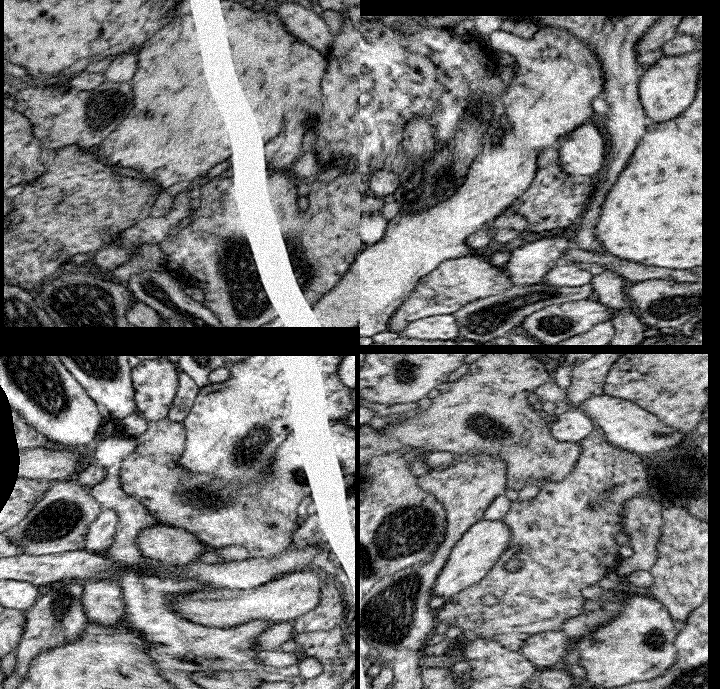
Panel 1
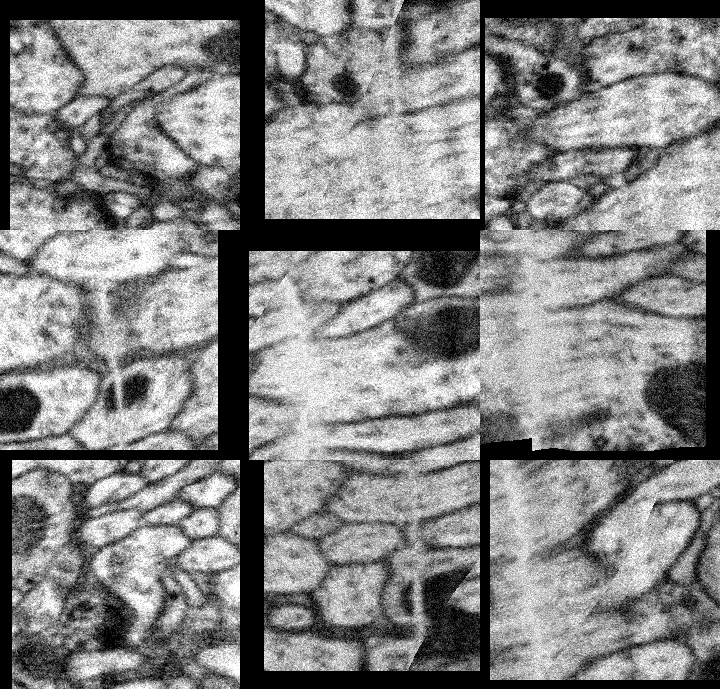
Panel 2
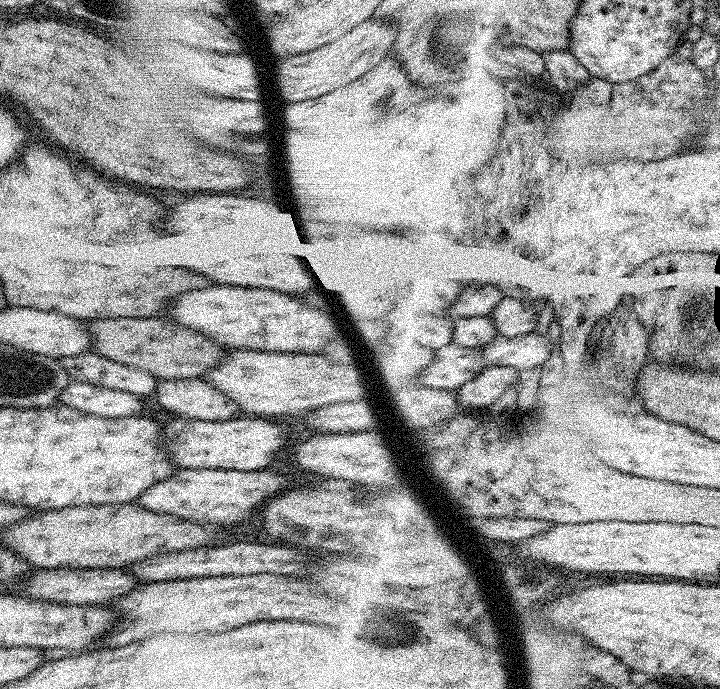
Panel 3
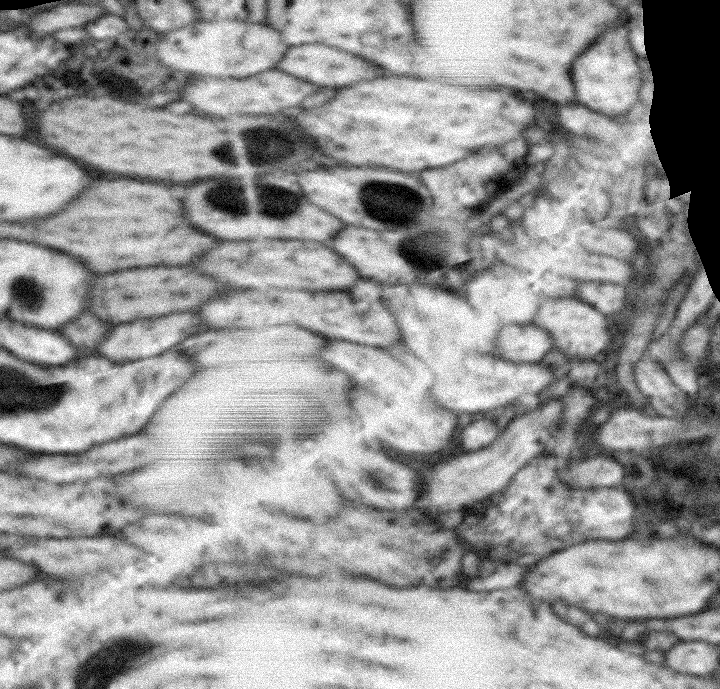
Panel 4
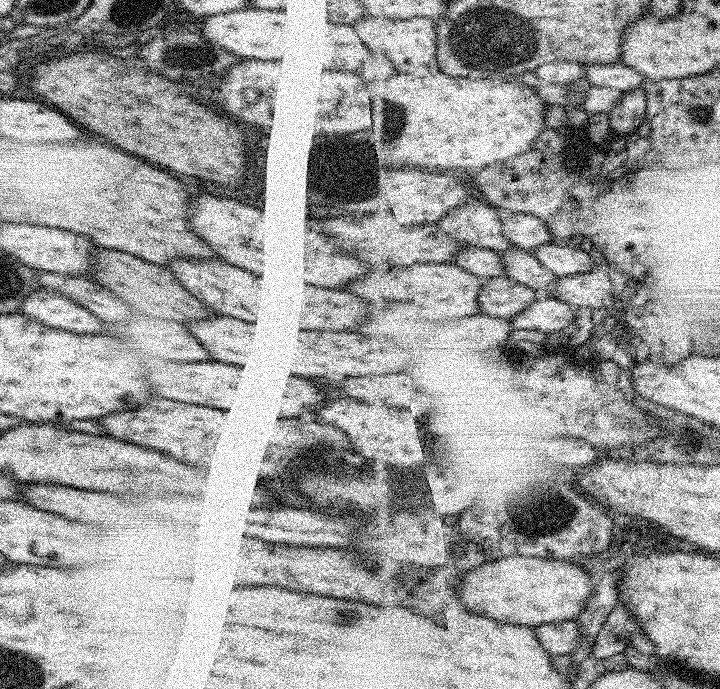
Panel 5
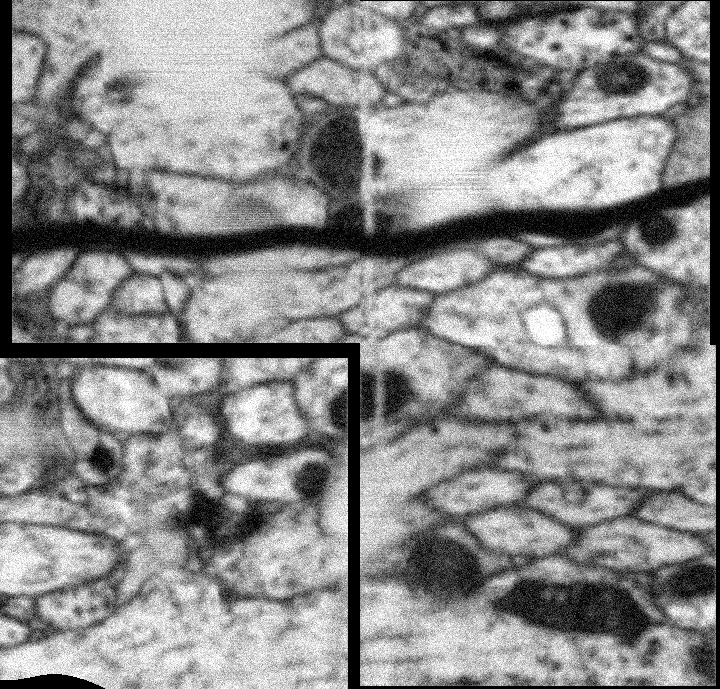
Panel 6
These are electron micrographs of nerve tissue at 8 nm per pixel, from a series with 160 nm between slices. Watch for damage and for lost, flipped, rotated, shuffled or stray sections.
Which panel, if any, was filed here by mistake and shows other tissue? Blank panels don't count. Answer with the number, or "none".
1

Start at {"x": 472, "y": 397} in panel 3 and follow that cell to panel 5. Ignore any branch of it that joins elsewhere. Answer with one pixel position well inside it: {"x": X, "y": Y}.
{"x": 549, "y": 316}

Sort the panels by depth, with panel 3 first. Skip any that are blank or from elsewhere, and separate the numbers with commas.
3, 5, 2, 4, 6

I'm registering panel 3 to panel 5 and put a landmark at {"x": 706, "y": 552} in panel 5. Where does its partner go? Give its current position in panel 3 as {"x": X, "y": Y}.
{"x": 701, "y": 580}

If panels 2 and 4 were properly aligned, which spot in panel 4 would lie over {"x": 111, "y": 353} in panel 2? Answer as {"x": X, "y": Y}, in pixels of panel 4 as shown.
{"x": 246, "y": 166}

